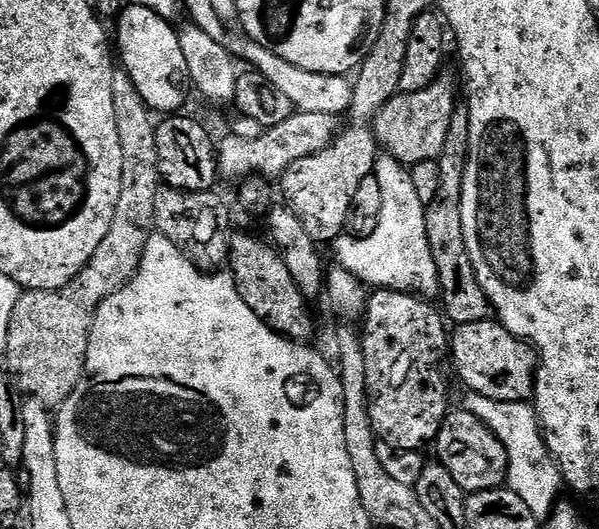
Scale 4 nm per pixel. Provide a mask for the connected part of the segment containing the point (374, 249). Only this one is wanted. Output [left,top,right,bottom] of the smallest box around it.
[333,154,439,298]

